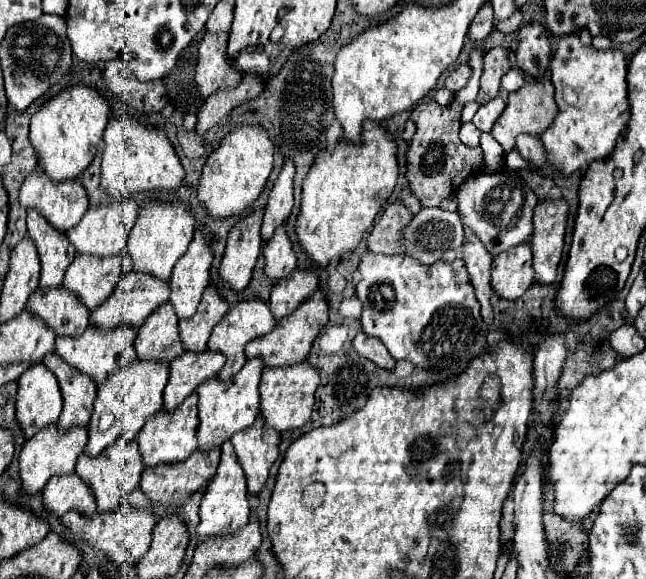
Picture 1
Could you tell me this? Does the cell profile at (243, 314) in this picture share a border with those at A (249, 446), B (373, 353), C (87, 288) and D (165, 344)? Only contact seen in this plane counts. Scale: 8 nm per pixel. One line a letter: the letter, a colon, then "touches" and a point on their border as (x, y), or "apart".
A: apart
B: apart
C: apart
D: apart

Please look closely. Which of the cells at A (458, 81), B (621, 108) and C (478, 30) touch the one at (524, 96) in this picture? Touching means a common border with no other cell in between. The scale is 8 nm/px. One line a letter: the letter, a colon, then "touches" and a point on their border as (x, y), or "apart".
A: apart
B: touches (555, 103)
C: apart

